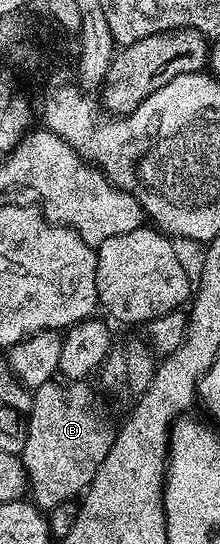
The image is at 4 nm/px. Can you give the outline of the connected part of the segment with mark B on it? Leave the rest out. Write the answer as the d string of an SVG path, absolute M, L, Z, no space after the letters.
M51 380L33 391L34 403L28 412L26 439L20 451L22 467L26 469L28 494L35 506L43 512L49 512L60 504L77 499L96 476L104 456L114 443L115 423L106 422L100 411L94 410L94 394L82 380L67 384L62 380Z

